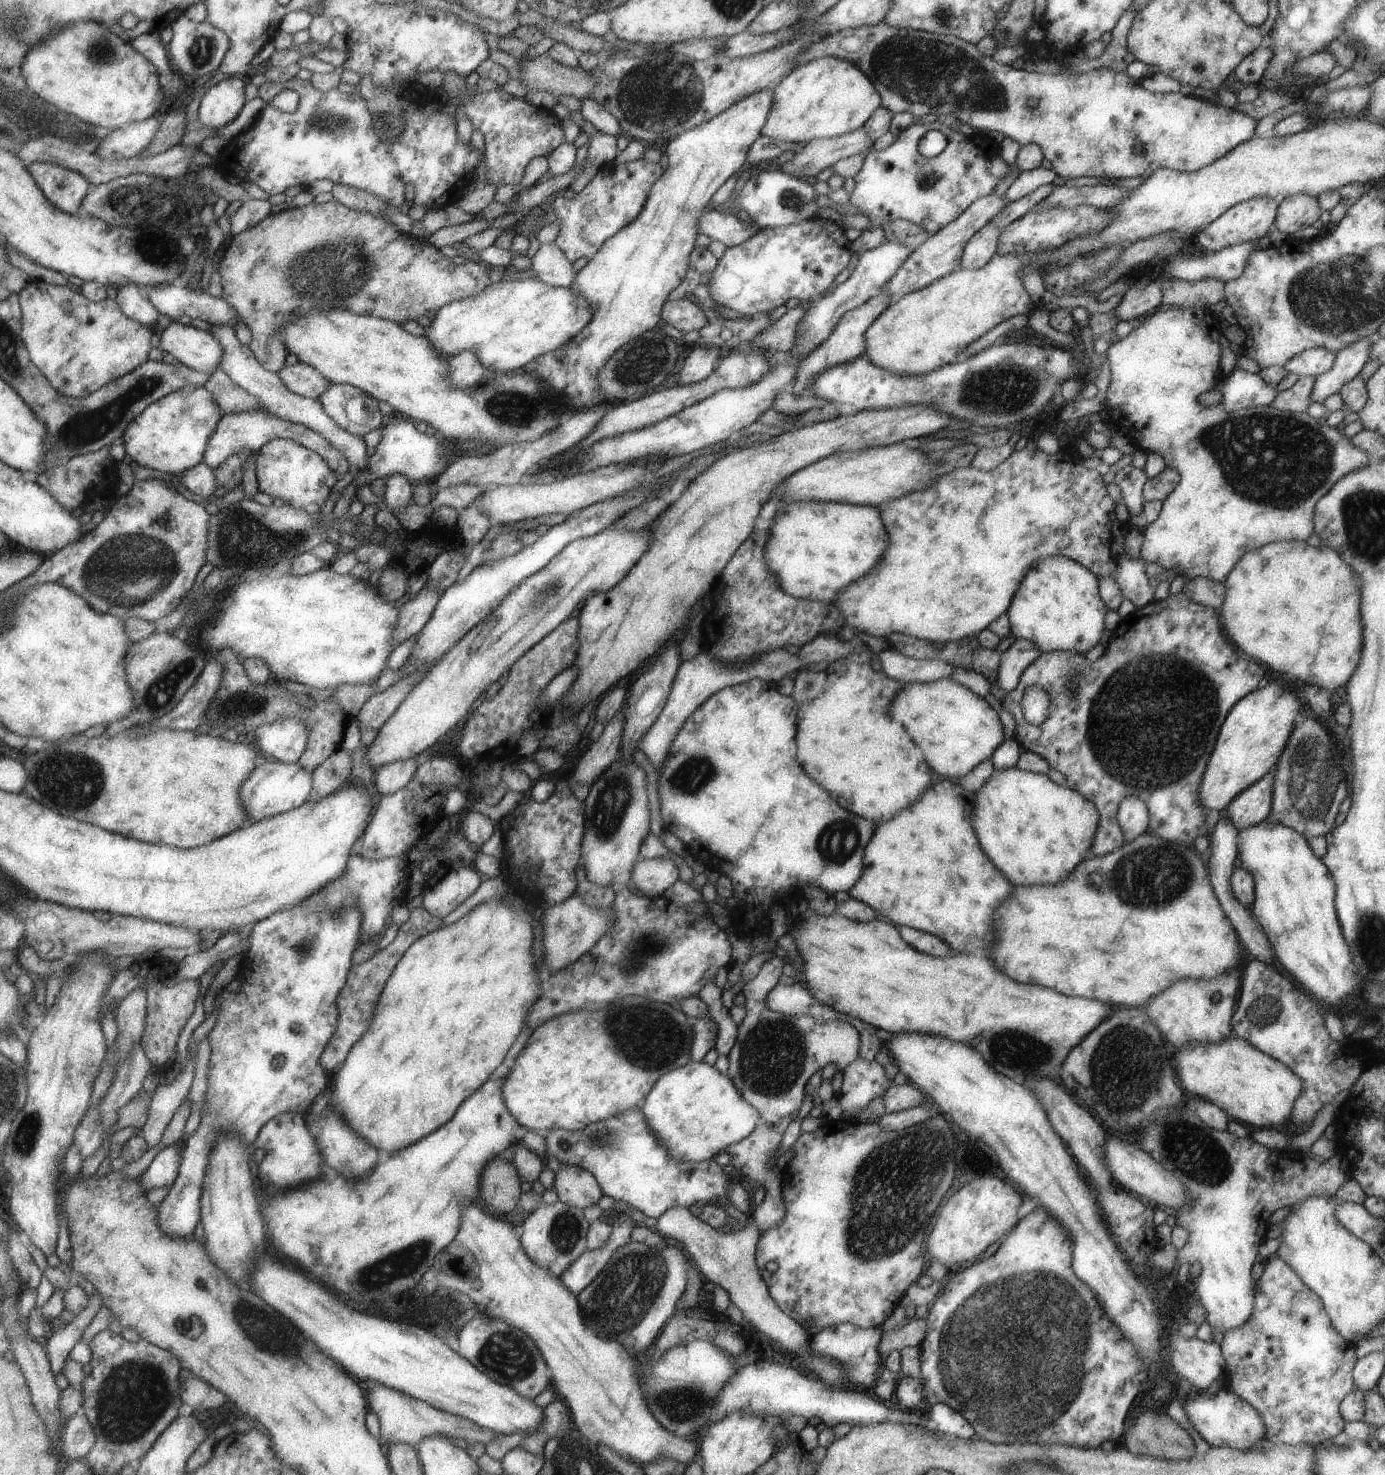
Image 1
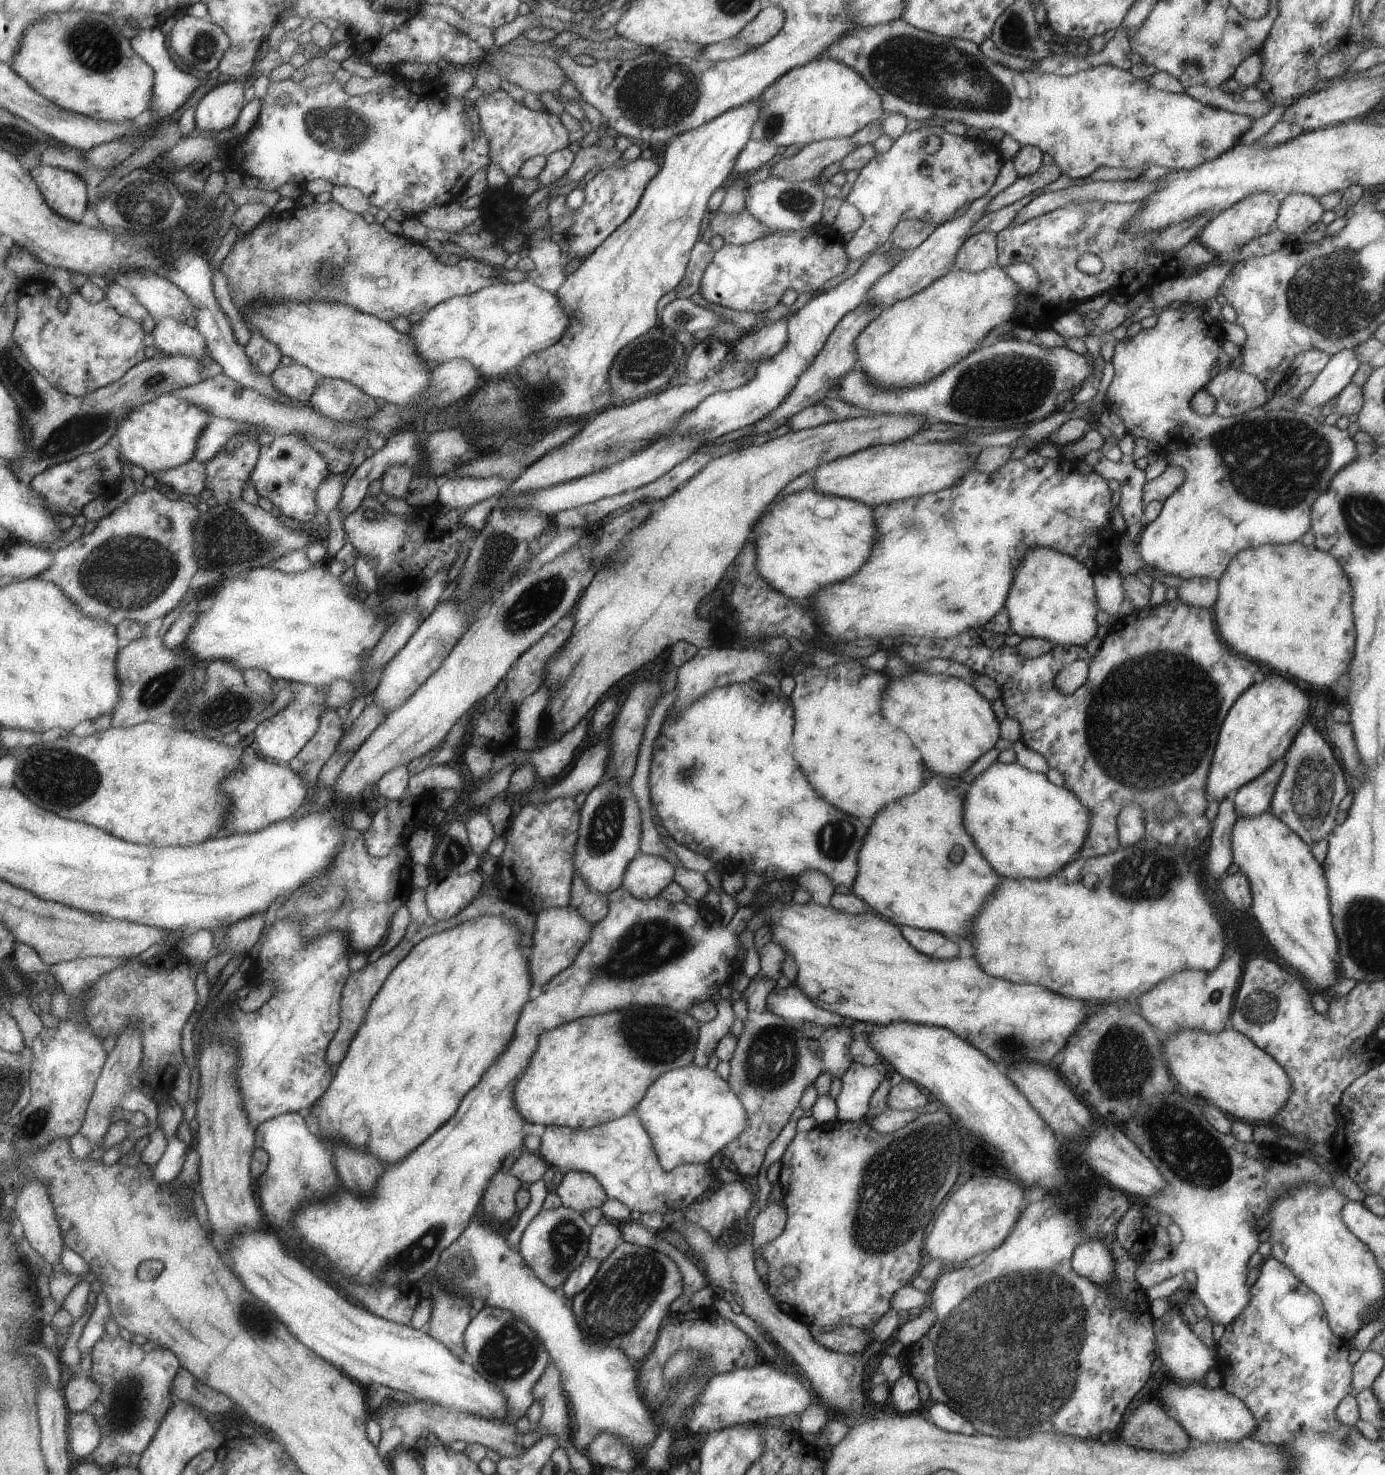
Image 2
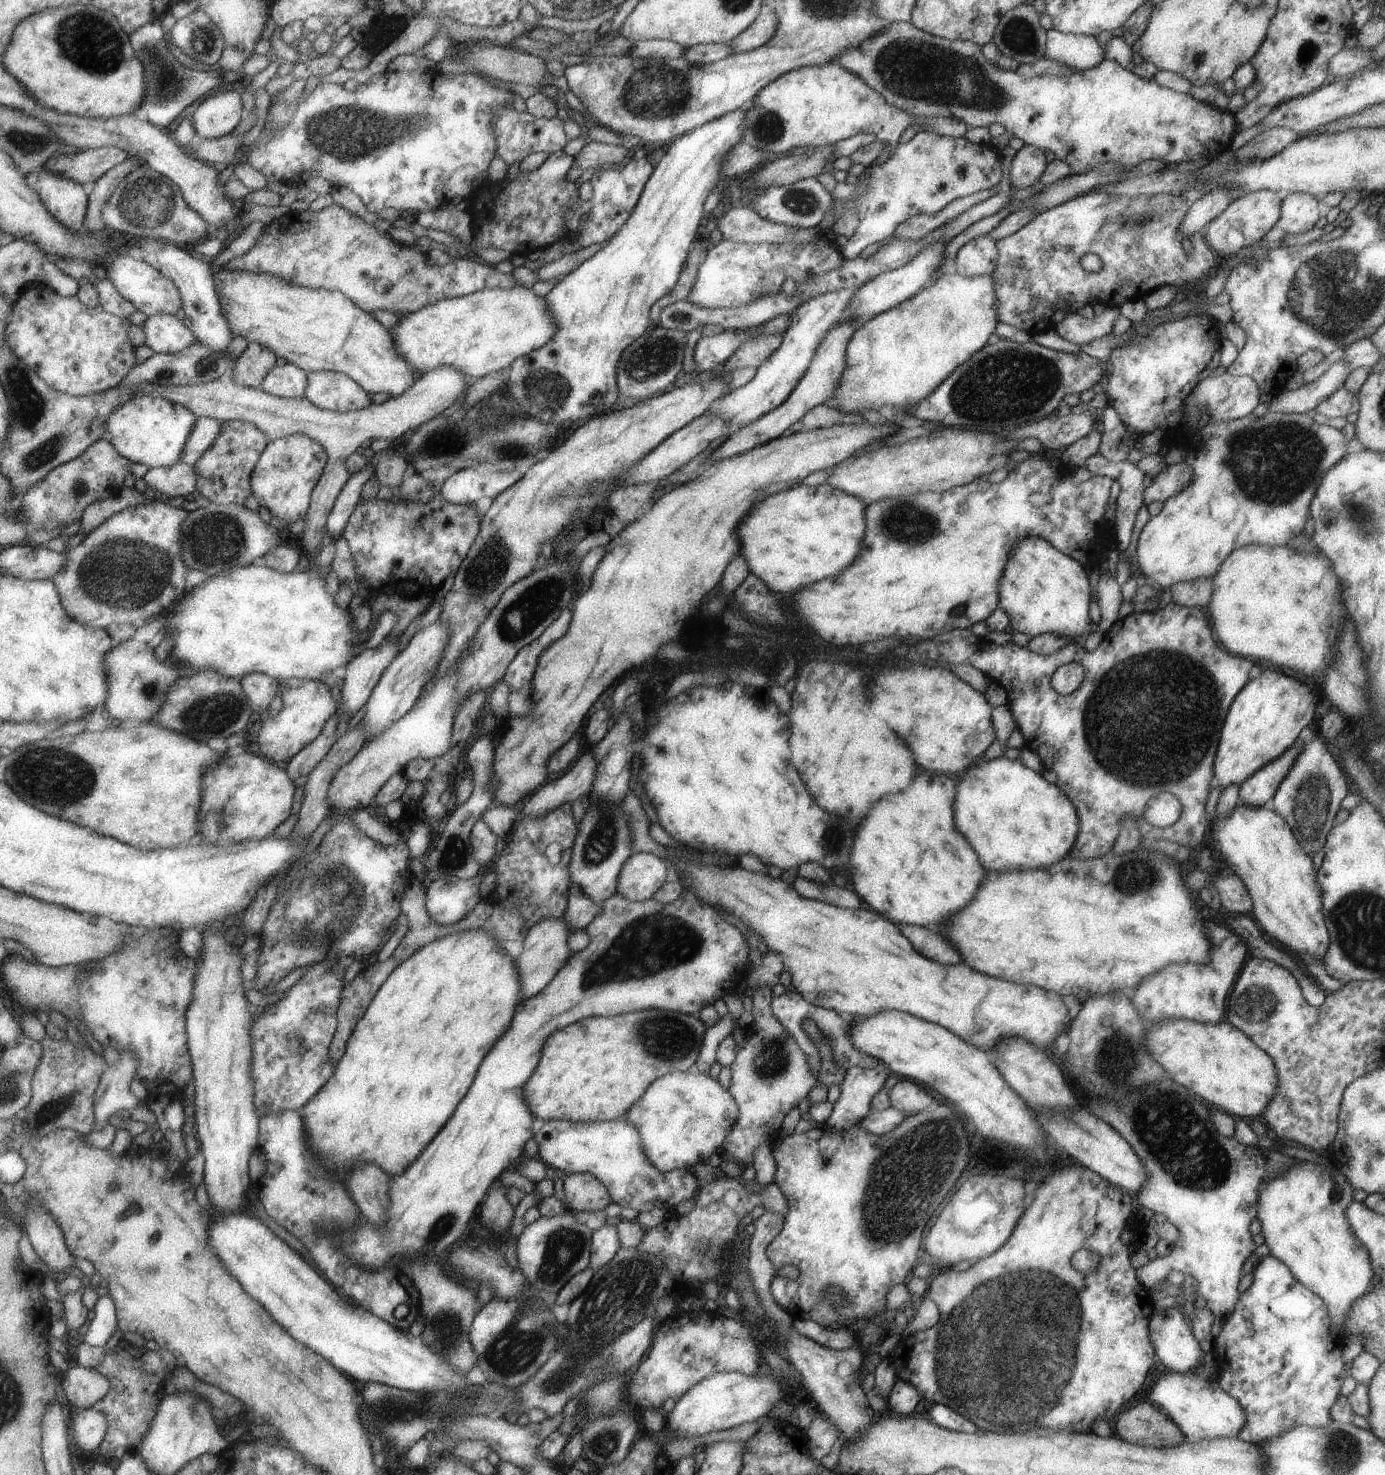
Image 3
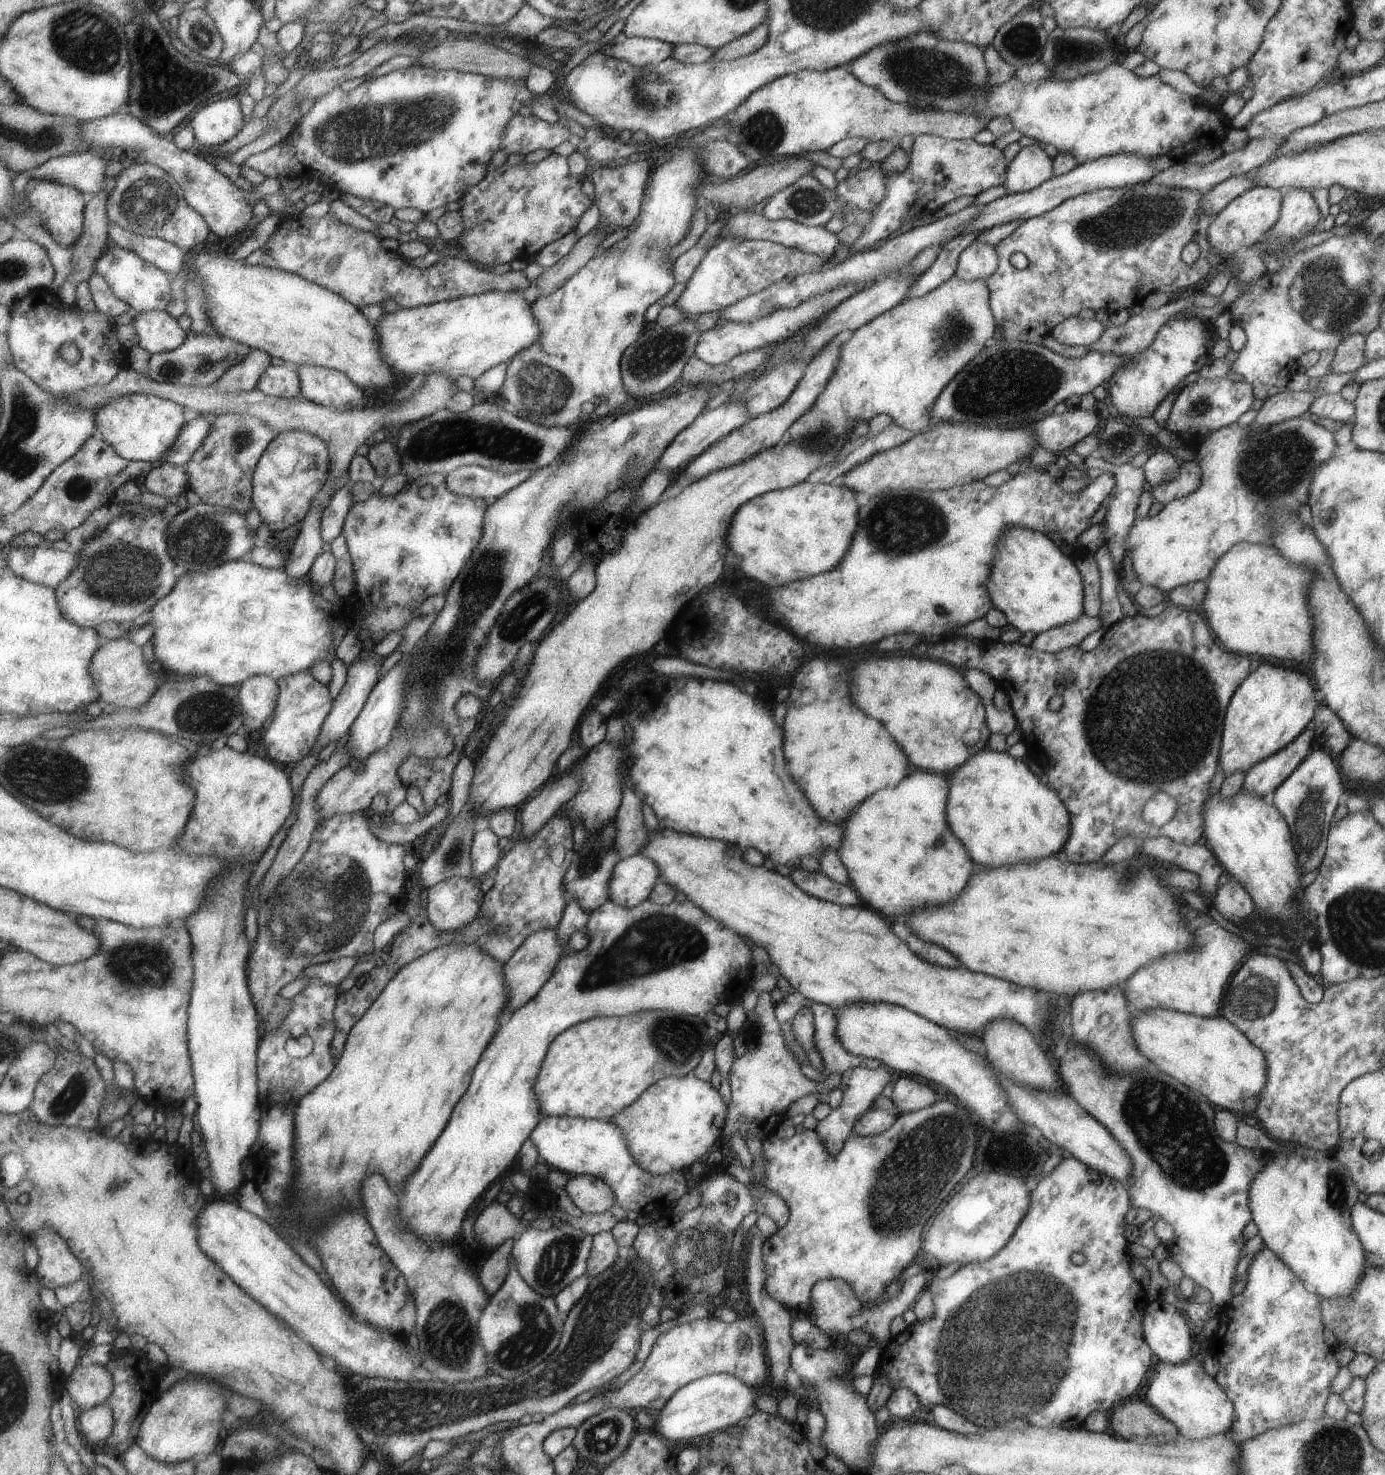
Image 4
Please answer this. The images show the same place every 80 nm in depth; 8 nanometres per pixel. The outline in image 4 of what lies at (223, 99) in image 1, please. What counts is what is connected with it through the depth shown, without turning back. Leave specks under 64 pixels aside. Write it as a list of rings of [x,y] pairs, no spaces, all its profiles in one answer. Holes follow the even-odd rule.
[[[238,96],[209,103],[192,118],[195,136],[208,149],[234,139],[244,126]]]

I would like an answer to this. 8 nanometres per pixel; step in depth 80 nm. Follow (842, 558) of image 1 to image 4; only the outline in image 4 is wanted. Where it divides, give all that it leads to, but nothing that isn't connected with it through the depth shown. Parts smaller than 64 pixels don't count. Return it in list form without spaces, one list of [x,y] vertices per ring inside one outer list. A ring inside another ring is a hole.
[[[801,481],[793,486],[782,488],[781,490],[772,490],[762,495],[753,497],[751,500],[741,504],[739,508],[734,512],[732,519],[729,521],[727,530],[725,544],[729,548],[729,554],[733,554],[733,558],[728,558],[728,563],[731,564],[731,567],[737,572],[741,572],[743,576],[747,578],[755,578],[759,580],[763,587],[776,587],[777,585],[786,585],[788,582],[793,582],[794,580],[801,580],[819,573],[827,572],[832,570],[833,567],[839,564],[840,560],[844,557],[844,554],[849,548],[853,533],[857,528],[857,513],[858,506],[855,502],[854,490],[844,487],[843,485],[835,482],[831,483],[811,483]]]

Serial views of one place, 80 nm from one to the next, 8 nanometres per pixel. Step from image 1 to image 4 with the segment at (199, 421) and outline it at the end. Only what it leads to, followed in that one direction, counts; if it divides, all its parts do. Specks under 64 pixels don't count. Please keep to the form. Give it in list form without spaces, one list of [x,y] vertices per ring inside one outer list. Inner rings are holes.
[[[131,393],[110,399],[96,412],[96,426],[103,440],[130,461],[156,464],[176,446],[186,424],[183,406],[154,394]]]

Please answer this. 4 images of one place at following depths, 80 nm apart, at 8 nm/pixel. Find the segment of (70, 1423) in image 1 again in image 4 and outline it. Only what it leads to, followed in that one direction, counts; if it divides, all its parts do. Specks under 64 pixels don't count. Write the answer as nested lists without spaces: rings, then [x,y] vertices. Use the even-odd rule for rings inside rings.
[[[107,1402],[83,1411],[79,1421],[85,1443],[91,1447],[101,1440],[107,1441],[116,1425],[113,1407]]]

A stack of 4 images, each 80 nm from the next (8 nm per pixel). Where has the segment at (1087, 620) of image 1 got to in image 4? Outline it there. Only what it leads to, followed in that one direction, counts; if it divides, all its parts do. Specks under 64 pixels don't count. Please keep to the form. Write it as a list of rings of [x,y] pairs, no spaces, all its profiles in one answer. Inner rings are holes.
[[[1007,527],[1001,531],[996,555],[990,564],[990,573],[984,582],[992,606],[998,608],[1006,616],[1008,627],[1022,633],[1033,631],[1037,634],[1075,620],[1083,613],[1082,582],[1073,557],[1063,554],[1047,535],[1038,530],[1029,530],[1027,527]]]

